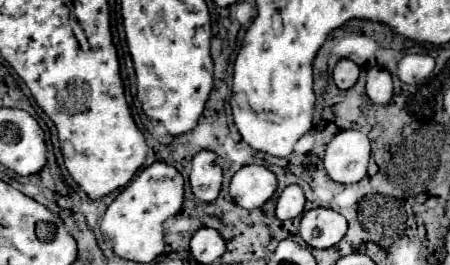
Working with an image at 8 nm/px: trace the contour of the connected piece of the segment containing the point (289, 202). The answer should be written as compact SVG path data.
M296 184L286 186L276 202L276 218L278 220L298 218L304 212L304 202L306 202L306 198L304 198L304 192L300 186L296 186Z

